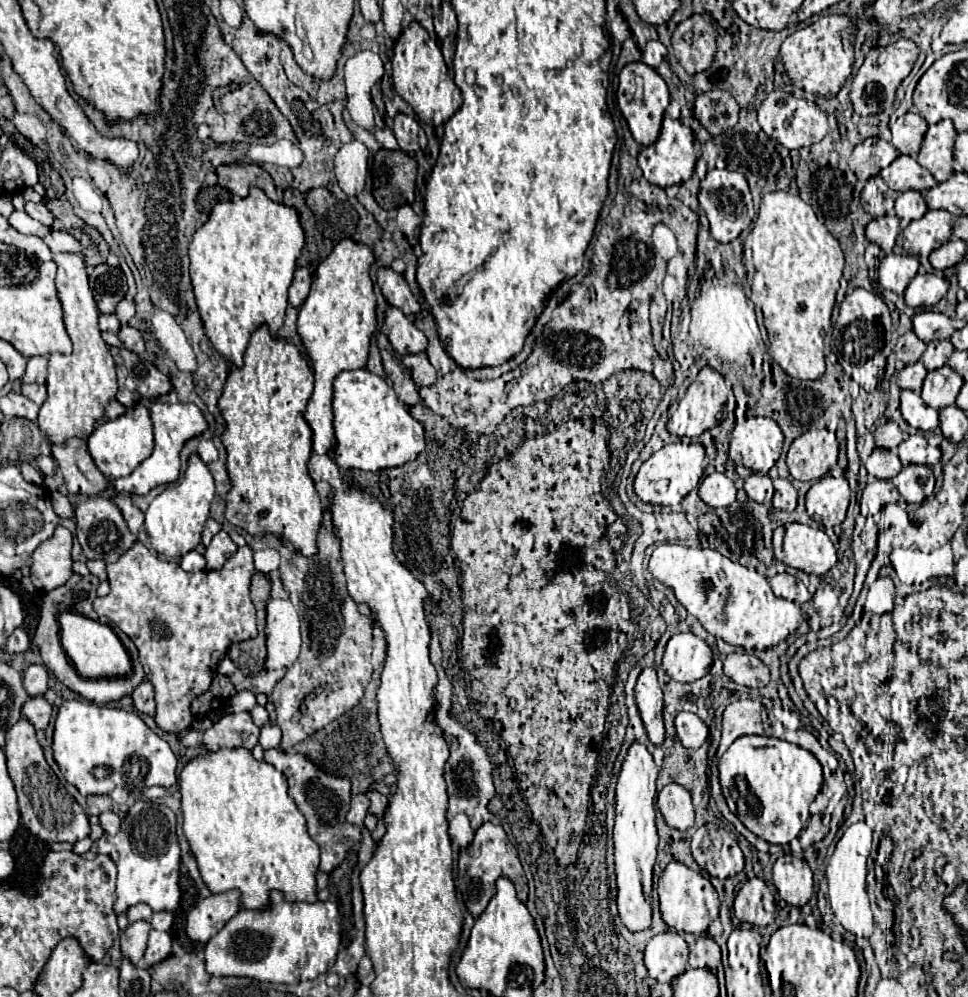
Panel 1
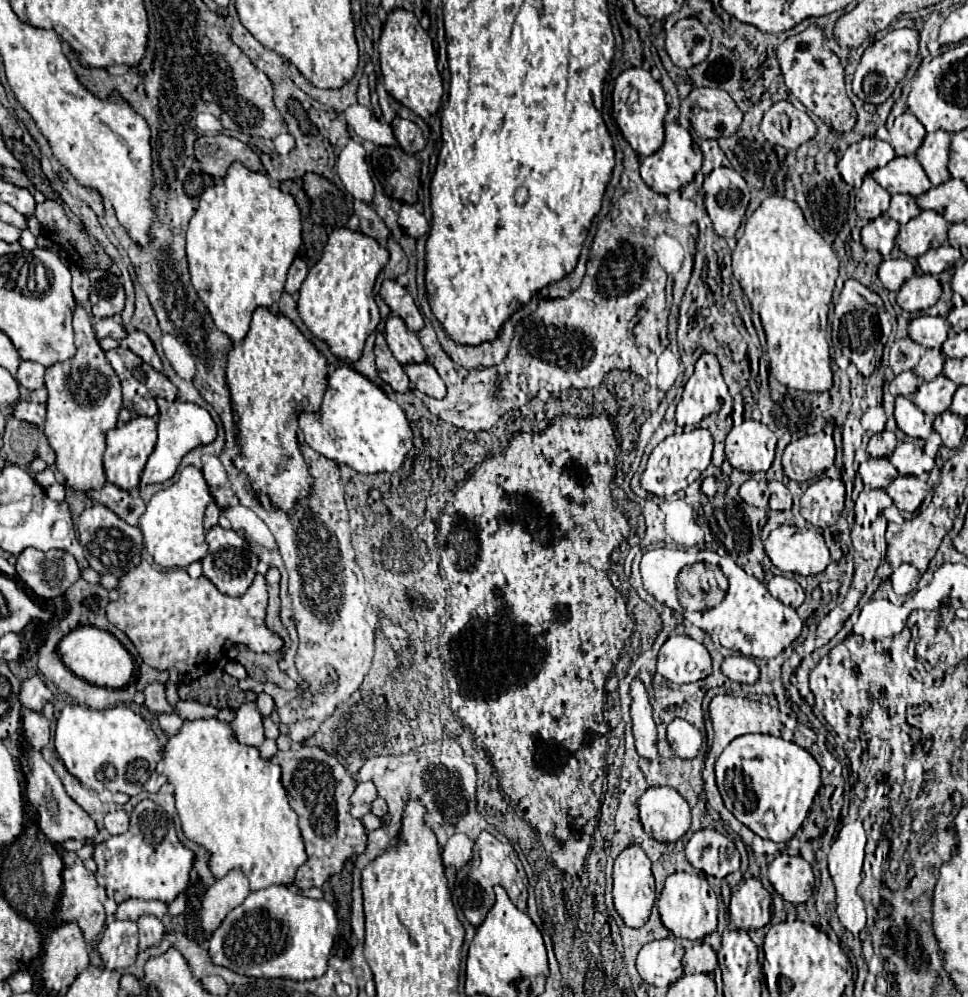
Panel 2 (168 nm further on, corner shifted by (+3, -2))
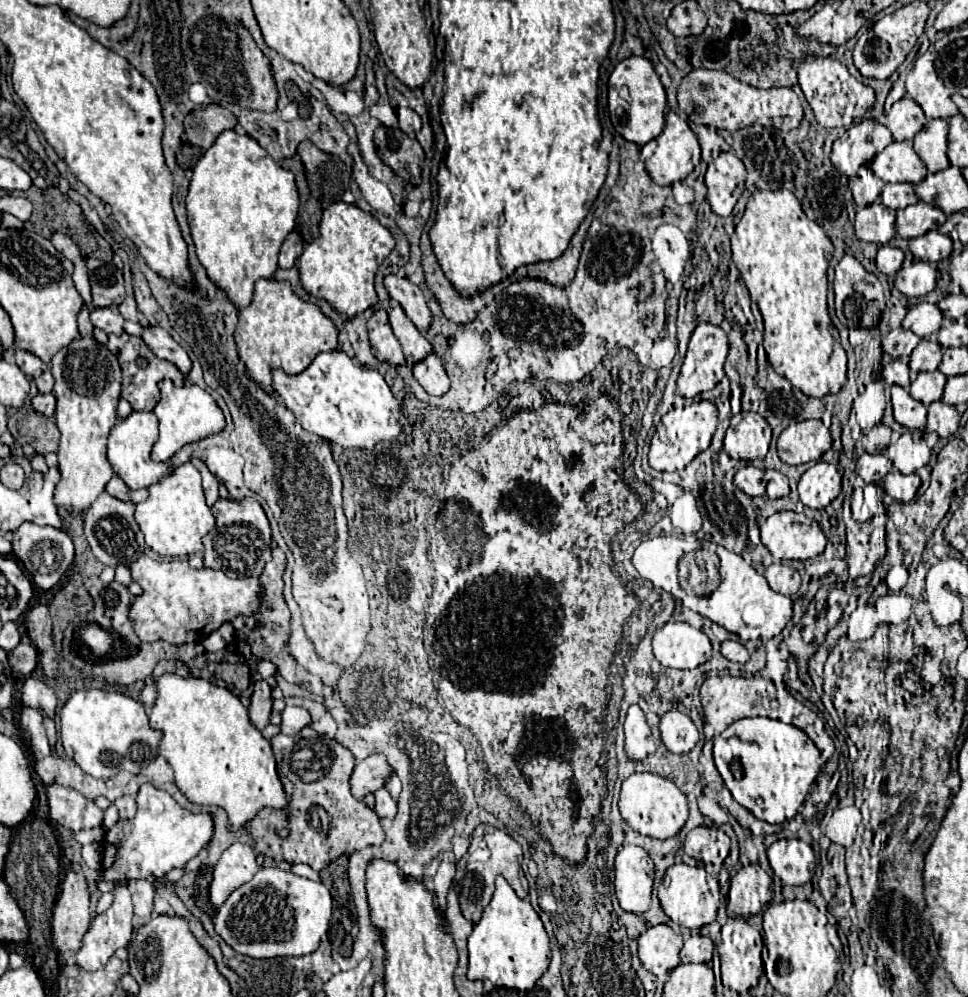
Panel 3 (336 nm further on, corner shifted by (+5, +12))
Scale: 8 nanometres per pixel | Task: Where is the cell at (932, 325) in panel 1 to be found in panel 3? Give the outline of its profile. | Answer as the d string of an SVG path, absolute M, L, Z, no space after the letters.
M921 302L913 308L909 308L909 312L903 320L903 328L907 328L907 330L915 332L917 336L925 338L925 336L931 336L931 334L939 332L941 320L943 320L943 314L941 314L937 304Z

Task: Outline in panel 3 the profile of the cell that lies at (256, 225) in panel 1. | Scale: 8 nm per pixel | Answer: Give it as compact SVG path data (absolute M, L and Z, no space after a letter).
M235 130L223 132L193 168L193 178L187 194L187 222L195 242L197 258L207 270L209 280L227 294L229 302L237 310L243 310L251 304L253 284L257 280L273 278L281 244L295 228L297 208L299 194L293 174L289 170L283 170L251 136L243 136Z

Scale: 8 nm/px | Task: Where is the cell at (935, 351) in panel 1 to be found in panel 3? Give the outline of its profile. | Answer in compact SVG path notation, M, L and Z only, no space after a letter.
M923 340L915 350L913 350L913 356L911 356L911 362L909 362L909 368L913 372L923 372L923 370L937 370L941 362L941 346L937 340Z

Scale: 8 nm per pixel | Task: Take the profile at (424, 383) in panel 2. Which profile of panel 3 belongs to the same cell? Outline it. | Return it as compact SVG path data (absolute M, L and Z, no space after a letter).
M431 352L431 354L427 354L427 358L415 362L413 374L415 374L417 382L433 396L441 396L449 390L449 378L445 374L441 358L435 352Z

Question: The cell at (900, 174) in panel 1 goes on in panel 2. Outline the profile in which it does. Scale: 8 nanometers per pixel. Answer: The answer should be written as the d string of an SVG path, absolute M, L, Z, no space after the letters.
M897 156L887 166L873 172L873 178L889 194L909 194L919 196L931 188L931 182L915 160L915 156Z

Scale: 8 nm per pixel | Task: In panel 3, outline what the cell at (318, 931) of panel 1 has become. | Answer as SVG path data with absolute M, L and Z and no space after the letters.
M261 868L253 880L233 890L217 910L215 932L239 954L251 958L307 956L319 948L333 914L333 900L321 882L279 868Z

